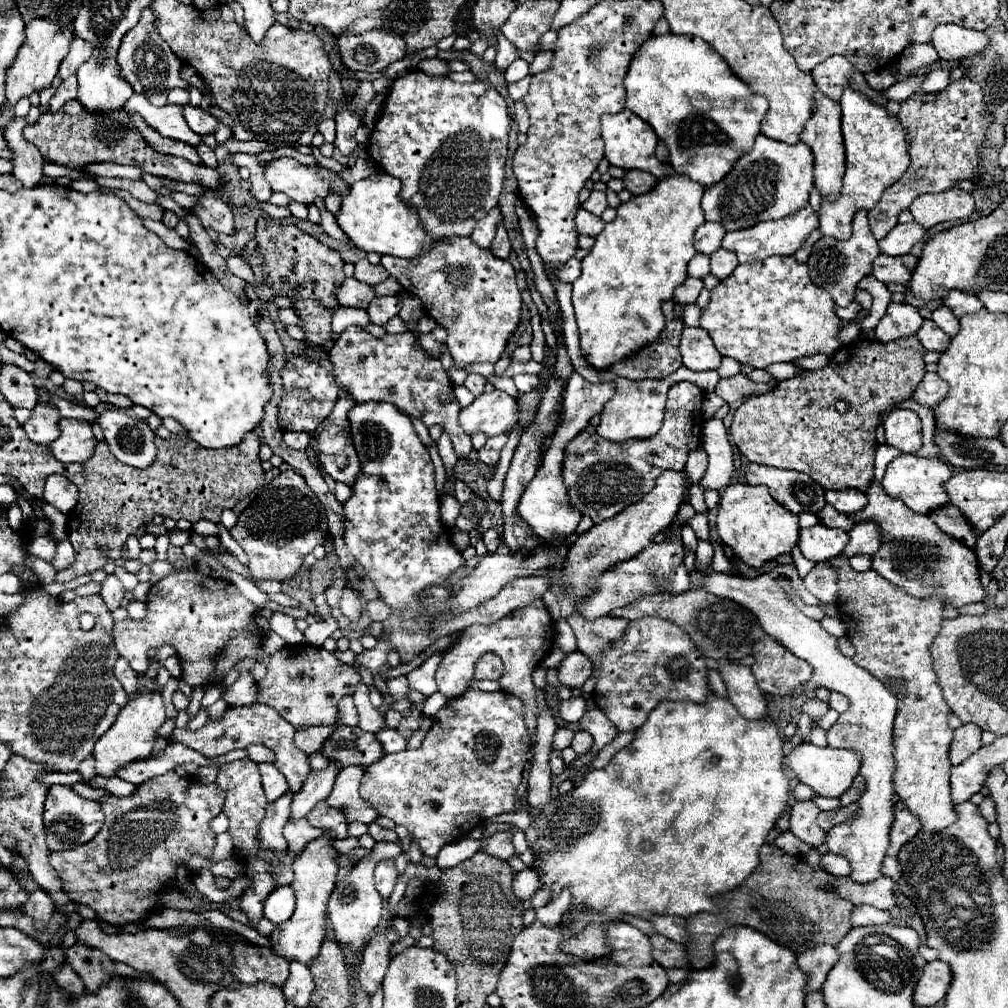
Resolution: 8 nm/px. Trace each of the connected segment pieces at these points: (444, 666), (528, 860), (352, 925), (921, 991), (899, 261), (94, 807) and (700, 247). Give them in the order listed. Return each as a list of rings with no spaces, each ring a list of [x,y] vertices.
[[[531,602],[529,606],[523,606],[515,612],[511,612],[511,616],[505,616],[493,624],[473,624],[469,628],[463,630],[461,638],[457,640],[457,644],[443,656],[439,670],[435,674],[439,692],[443,692],[449,700],[461,696],[467,686],[469,680],[473,680],[473,668],[477,658],[481,658],[481,654],[485,652],[493,652],[497,654],[503,664],[505,664],[505,674],[501,676],[499,684],[503,690],[507,690],[509,694],[517,696],[523,702],[523,716],[527,722],[527,730],[531,734],[531,738],[535,738],[535,728],[537,728],[537,700],[535,700],[535,686],[531,682],[531,672],[539,666],[539,662],[547,656],[547,652],[553,646],[553,620],[549,616],[549,612],[545,610],[545,604],[541,602]]]
[[[513,828],[513,846],[515,846],[517,856],[531,868],[531,864],[533,864],[533,854],[531,854],[531,850],[529,850],[529,846],[527,846],[525,834],[523,834],[519,828]]]
[[[375,842],[375,846],[371,848],[371,854],[361,858],[359,864],[353,866],[351,874],[345,876],[345,880],[339,880],[335,884],[335,890],[333,890],[333,894],[329,898],[329,904],[327,904],[329,920],[331,920],[331,926],[335,930],[335,938],[341,944],[349,946],[353,952],[363,948],[363,944],[369,940],[369,936],[375,932],[375,928],[379,926],[379,922],[383,918],[385,900],[375,890],[373,870],[375,870],[379,860],[397,858],[399,852],[403,852],[403,850],[401,850],[401,846],[397,842]]]
[[[935,960],[925,964],[921,978],[915,984],[915,1006],[933,1006],[941,1002],[947,994],[947,980],[951,980],[951,970],[945,962]]]
[[[881,254],[877,256],[879,266],[873,264],[873,276],[885,284],[889,282],[895,282],[895,284],[903,284],[907,286],[909,280],[911,280],[911,274],[915,270],[915,264],[919,262],[915,256],[907,254],[907,256],[887,256],[887,254]]]
[[[51,786],[45,798],[45,832],[49,850],[69,850],[89,842],[103,826],[103,812],[97,802],[77,796],[69,786]]]
[[[705,222],[695,232],[695,248],[697,248],[697,252],[711,256],[713,252],[717,252],[721,248],[723,236],[725,236],[723,226],[719,226],[715,222]]]

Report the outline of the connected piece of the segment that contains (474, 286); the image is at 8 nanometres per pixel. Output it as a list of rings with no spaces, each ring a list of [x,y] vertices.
[[[455,238],[451,242],[435,242],[435,246],[431,246],[431,250],[419,258],[381,256],[381,264],[395,280],[399,280],[399,284],[407,292],[415,294],[423,302],[425,312],[429,312],[429,316],[437,322],[437,326],[441,326],[447,332],[445,344],[449,346],[455,366],[463,368],[465,364],[473,362],[495,364],[499,360],[511,332],[520,322],[523,304],[516,282],[516,272],[507,260],[499,260],[491,254],[491,250],[475,246],[471,238]]]

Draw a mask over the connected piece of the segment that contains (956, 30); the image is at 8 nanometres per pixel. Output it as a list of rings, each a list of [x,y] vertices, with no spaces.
[[[943,24],[933,30],[933,40],[939,58],[943,60],[963,60],[967,56],[973,56],[981,52],[989,40],[983,32],[967,30],[965,26],[955,24]]]

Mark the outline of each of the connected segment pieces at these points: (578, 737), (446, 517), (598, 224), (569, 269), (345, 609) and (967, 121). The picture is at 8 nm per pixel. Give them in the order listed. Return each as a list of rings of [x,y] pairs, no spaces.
[[[583,730],[575,732],[575,738],[573,738],[573,742],[571,742],[571,748],[573,748],[577,754],[585,754],[591,746],[593,746],[591,734],[587,734],[587,732],[583,732]]]
[[[441,496],[441,520],[445,526],[453,528],[455,526],[455,518],[459,516],[461,504],[453,498],[453,496]]]
[[[583,208],[577,210],[575,224],[577,224],[579,234],[587,234],[587,236],[593,236],[593,238],[599,236],[603,232],[603,226],[605,226],[605,222],[599,216],[595,216],[595,214],[591,214],[591,212],[583,210]]]
[[[571,258],[571,260],[567,260],[567,262],[559,268],[557,280],[559,280],[561,284],[573,284],[573,280],[575,280],[579,274],[581,274],[581,262],[579,262],[577,258]]]
[[[343,588],[343,596],[341,596],[341,602],[339,602],[339,608],[353,622],[359,620],[361,612],[363,612],[363,598],[361,598],[361,594],[357,590],[353,590],[353,588]]]
[[[969,78],[953,80],[939,92],[915,92],[899,104],[899,120],[907,128],[911,164],[905,174],[883,192],[875,208],[869,210],[871,232],[877,240],[881,240],[897,224],[897,216],[907,210],[919,194],[949,190],[961,180],[975,180],[981,150],[987,146],[987,130],[995,122],[991,110],[983,104],[981,86]]]

